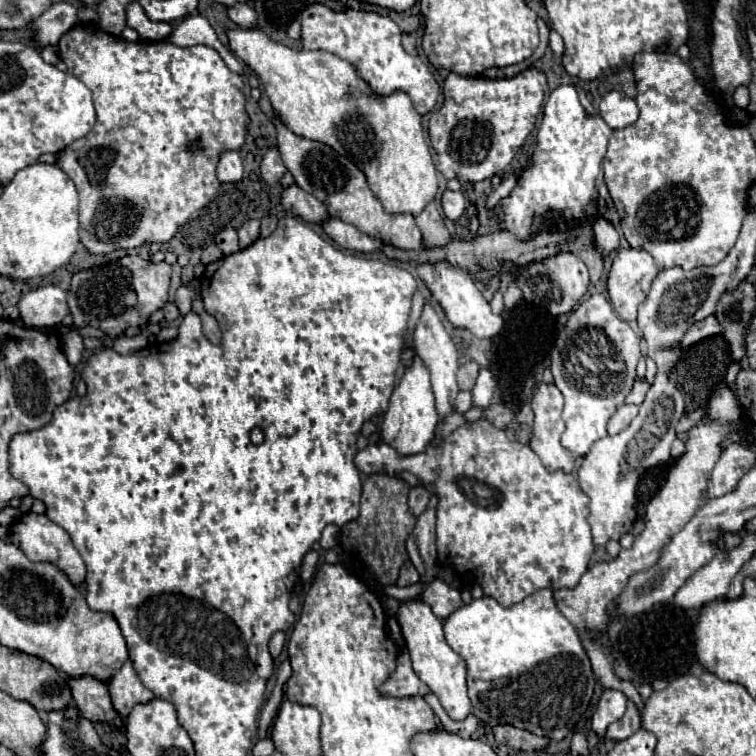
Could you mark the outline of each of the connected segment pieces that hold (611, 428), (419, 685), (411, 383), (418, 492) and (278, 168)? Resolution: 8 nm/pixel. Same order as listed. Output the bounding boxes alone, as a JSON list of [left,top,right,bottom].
[[607,405,639,435],[379,651,431,699],[380,355,439,455],[409,487,429,517],[261,149,285,185]]

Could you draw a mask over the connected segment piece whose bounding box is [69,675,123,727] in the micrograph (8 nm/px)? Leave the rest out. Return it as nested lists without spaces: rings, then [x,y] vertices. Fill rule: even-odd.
[[[91,675],[69,677],[69,687],[77,709],[85,719],[109,723],[113,727],[123,727],[123,719],[113,709],[107,685],[103,681]]]

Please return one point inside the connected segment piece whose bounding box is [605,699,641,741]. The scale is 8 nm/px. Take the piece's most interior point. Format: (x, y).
(629, 723)

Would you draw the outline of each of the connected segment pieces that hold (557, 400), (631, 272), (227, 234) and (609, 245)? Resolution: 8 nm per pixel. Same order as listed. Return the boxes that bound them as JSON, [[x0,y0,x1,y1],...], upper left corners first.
[[529,383,575,473],[607,249,657,323],[215,227,239,255],[593,217,619,255]]

